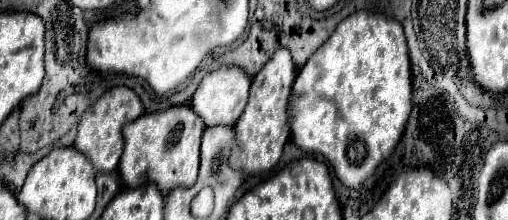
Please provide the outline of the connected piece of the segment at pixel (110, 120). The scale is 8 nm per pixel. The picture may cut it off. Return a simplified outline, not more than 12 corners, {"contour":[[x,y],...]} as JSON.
{"contour":[[126,86],[102,94],[78,124],[76,148],[114,172],[122,126],[144,114]]}

